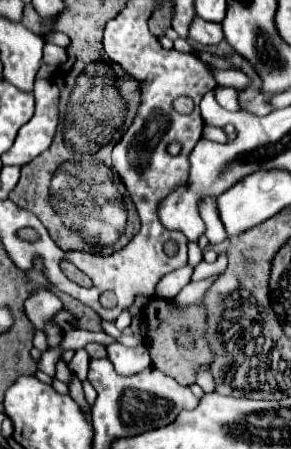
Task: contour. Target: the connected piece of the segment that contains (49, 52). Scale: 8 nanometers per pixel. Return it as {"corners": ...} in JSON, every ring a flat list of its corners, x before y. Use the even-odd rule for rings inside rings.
{"corners":[[44,43,43,62,49,65,58,66,67,61,68,55,66,48,60,47,53,43]]}

